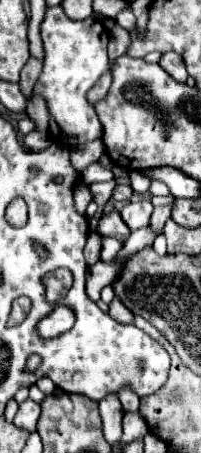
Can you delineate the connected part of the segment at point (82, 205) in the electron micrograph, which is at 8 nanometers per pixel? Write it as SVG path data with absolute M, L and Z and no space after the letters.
M86 186L74 190L74 204L76 204L76 210L80 214L86 214L86 206L90 204L90 200L92 200L92 196L90 196L90 192L88 192Z

